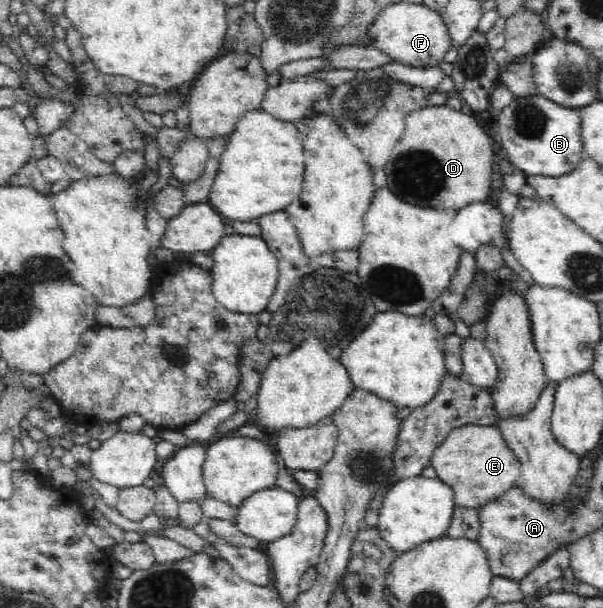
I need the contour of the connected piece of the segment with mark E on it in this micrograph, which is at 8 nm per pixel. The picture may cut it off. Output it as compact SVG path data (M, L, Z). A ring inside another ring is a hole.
M468 425L452 430L444 442L434 449L431 466L440 480L452 487L455 506L462 508L480 509L487 502L496 500L501 494L504 494L504 491L515 486L515 480L521 473L521 462L512 454L501 430L496 425Z

